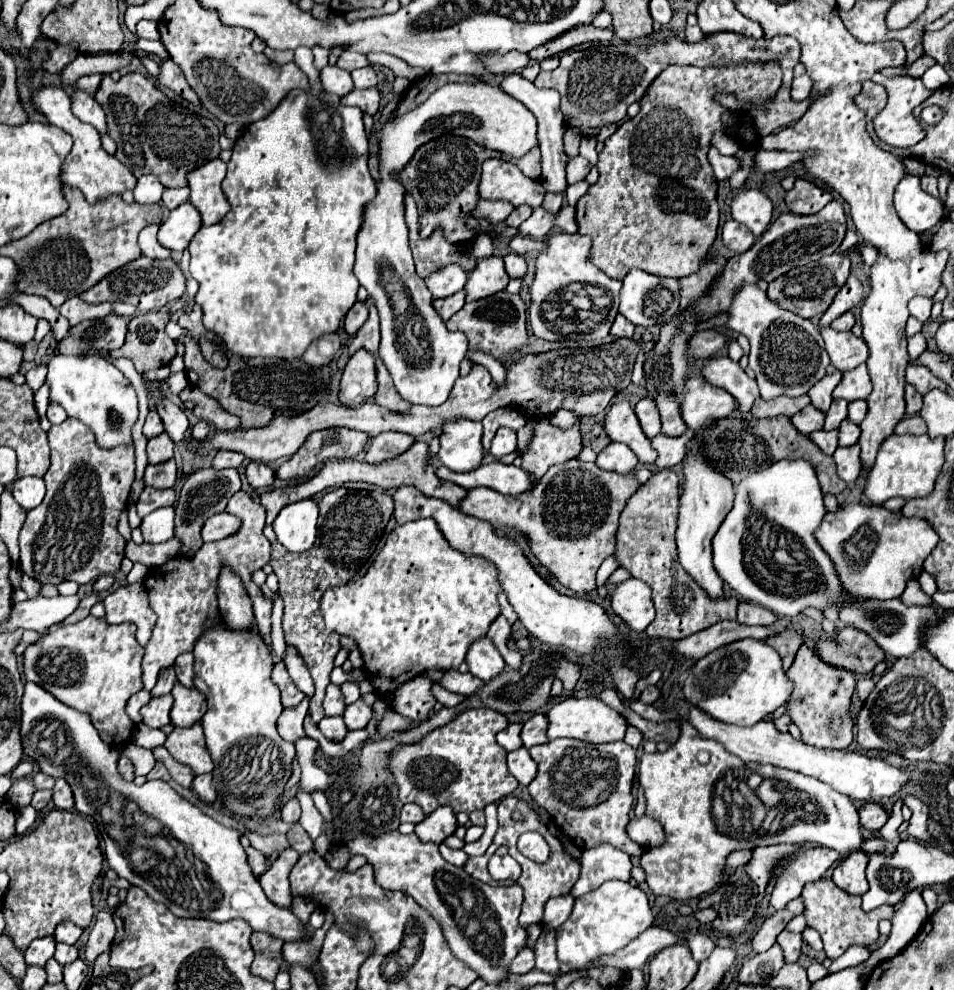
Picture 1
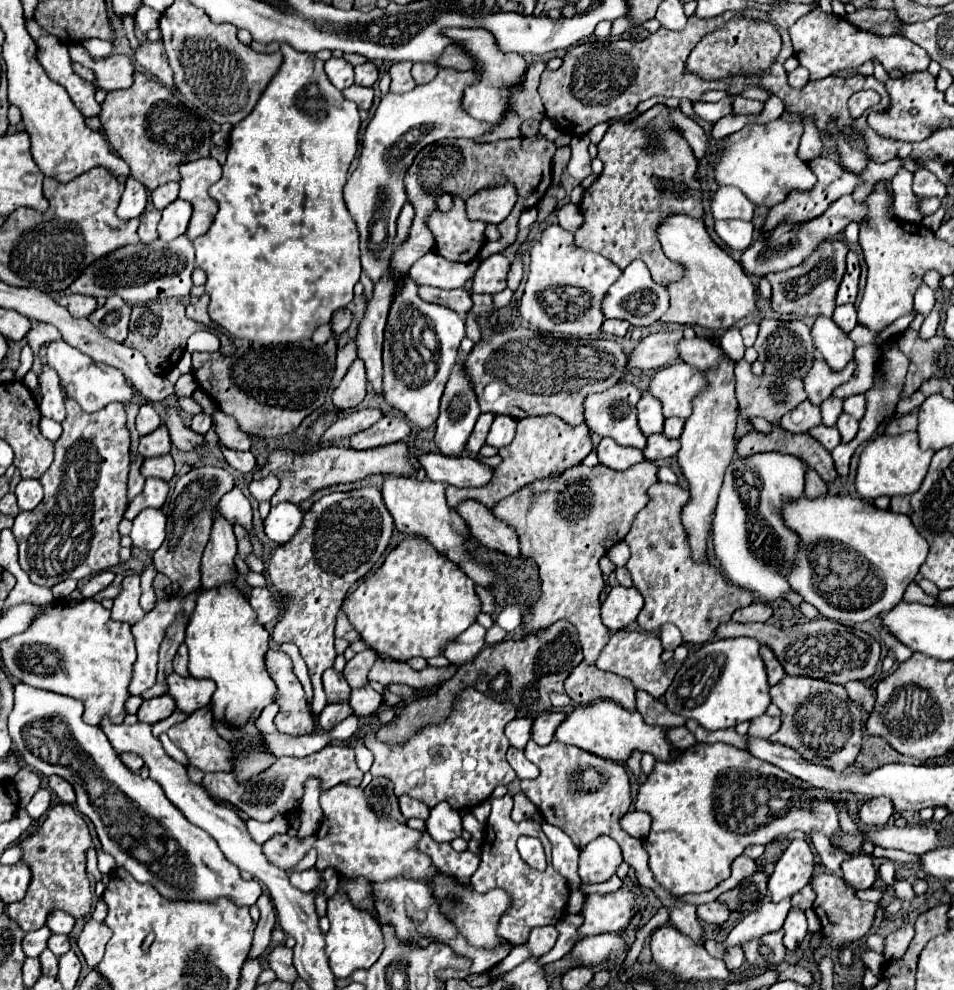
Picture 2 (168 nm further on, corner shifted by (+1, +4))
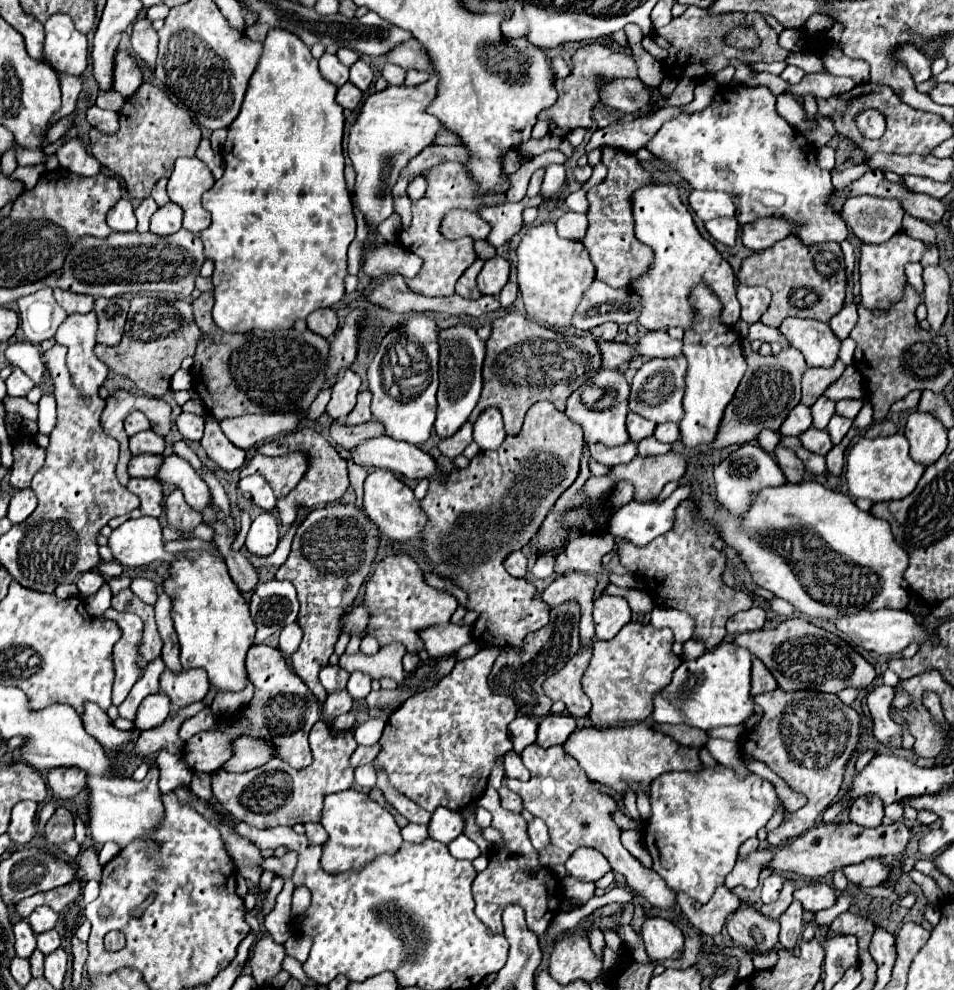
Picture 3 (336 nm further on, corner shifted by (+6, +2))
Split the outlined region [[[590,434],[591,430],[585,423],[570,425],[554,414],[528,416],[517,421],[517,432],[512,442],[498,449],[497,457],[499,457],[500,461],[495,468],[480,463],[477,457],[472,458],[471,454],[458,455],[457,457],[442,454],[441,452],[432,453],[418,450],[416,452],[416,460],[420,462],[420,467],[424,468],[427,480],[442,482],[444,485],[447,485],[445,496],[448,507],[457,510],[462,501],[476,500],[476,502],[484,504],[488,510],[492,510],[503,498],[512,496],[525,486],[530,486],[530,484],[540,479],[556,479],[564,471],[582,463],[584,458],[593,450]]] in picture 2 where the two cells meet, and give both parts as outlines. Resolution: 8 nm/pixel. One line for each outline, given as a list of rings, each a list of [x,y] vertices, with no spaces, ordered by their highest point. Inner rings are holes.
[[[554,414],[528,416],[517,421],[517,432],[510,444],[498,449],[499,464],[493,468],[490,482],[481,487],[455,488],[447,485],[448,507],[454,510],[465,500],[476,500],[492,510],[503,498],[512,496],[540,479],[556,479],[573,466],[578,466],[593,449],[591,430],[585,423],[570,425]]]
[[[416,452],[416,460],[424,468],[427,480],[442,482],[455,488],[481,487],[488,484],[493,468],[480,463],[471,454],[449,456],[441,452]]]

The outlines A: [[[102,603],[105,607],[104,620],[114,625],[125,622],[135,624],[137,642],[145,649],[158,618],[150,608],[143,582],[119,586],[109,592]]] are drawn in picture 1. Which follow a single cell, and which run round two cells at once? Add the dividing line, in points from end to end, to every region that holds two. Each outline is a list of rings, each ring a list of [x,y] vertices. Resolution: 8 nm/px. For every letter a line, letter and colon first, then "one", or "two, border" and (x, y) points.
A: one

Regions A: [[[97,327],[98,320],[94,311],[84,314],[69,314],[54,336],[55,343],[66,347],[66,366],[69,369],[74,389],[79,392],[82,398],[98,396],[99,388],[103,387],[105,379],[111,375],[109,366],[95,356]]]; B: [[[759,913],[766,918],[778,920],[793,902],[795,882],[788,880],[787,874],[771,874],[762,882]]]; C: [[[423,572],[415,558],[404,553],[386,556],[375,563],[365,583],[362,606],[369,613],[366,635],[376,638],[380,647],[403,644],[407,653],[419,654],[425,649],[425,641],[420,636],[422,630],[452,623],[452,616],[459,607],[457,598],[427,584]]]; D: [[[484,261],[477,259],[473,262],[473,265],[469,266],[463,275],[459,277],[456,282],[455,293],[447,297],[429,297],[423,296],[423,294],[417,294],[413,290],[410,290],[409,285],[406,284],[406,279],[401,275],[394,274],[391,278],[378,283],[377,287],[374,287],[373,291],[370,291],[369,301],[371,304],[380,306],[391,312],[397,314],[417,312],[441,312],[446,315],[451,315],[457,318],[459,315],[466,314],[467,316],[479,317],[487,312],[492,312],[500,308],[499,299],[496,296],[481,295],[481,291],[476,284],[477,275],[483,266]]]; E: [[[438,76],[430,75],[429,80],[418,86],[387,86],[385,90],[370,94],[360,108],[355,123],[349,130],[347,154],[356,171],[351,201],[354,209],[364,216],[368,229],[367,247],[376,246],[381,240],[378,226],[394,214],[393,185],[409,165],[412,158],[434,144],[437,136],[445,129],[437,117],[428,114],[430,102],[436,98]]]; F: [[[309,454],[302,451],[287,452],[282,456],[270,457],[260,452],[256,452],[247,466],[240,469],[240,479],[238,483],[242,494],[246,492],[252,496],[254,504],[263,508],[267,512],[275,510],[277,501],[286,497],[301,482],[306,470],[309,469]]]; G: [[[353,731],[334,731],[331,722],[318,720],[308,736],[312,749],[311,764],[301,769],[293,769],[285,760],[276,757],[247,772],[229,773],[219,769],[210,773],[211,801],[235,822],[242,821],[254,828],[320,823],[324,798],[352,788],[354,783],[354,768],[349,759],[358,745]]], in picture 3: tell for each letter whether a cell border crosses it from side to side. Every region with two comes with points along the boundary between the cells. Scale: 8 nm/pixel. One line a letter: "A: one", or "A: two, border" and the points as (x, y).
A: one
B: two, border (789, 880), (782, 886), (779, 894), (772, 901), (760, 904)
C: one
D: two, border (455, 293), (471, 299), (482, 295)
E: one
F: two, border (241, 477), (251, 473), (259, 473), (269, 484), (277, 500)
G: one

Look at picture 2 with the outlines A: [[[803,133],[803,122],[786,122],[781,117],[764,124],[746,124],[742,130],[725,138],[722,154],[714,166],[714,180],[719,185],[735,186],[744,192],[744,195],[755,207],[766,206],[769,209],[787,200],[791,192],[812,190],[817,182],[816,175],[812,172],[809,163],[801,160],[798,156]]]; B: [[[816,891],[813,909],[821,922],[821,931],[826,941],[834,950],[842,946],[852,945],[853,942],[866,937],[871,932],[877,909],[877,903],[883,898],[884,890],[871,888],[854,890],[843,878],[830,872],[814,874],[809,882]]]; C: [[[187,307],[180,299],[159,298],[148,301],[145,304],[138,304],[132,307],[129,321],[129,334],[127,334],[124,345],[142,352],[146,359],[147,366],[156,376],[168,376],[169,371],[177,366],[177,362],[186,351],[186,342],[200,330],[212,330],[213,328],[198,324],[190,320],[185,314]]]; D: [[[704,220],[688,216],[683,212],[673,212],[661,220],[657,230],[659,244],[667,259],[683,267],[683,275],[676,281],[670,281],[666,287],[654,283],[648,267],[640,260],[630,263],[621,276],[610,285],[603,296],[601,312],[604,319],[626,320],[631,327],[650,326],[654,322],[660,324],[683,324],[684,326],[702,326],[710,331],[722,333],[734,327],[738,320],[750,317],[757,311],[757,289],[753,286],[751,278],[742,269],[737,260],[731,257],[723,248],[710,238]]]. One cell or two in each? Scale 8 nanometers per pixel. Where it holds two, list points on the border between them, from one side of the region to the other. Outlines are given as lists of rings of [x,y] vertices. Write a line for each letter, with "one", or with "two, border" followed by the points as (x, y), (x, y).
A: one
B: two, border (855, 890), (854, 894), (858, 898), (876, 903)
C: one
D: two, border (665, 287), (669, 297), (668, 306), (656, 320)

